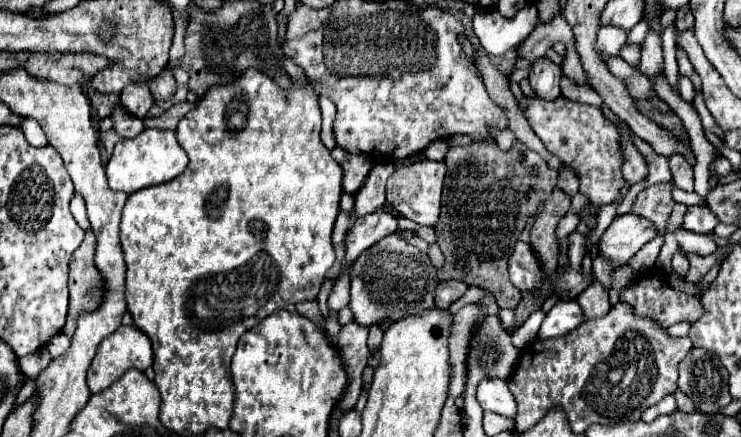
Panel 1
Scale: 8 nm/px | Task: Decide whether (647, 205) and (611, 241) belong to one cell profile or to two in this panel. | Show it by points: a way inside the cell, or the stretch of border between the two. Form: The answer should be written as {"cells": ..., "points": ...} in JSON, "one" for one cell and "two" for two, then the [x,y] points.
{"cells":"two","points":[[632,211],[635,215],[643,216],[644,218],[650,220],[651,223],[654,223],[655,229],[659,232],[659,235]]}

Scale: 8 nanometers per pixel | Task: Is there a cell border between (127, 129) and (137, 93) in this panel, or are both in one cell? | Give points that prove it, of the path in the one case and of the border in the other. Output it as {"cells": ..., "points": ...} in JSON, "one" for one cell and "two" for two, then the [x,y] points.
{"cells":"two","points":[[119,104],[122,107],[122,110],[124,110],[124,112],[127,112],[128,114],[135,116],[136,118],[141,118],[143,121]]}

